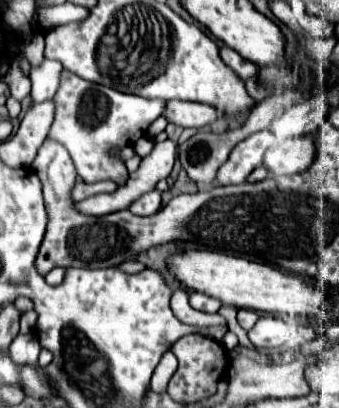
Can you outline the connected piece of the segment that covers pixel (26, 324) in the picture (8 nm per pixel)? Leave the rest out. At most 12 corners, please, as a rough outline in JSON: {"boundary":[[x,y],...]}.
{"boundary":[[36,310],[22,314],[20,332],[34,332]]}

